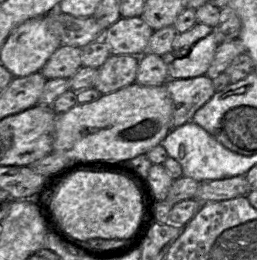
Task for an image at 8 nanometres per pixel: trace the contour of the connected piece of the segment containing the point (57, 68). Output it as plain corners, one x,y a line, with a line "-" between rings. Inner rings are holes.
61,45
48,59
41,73
47,79
71,78
81,67
81,48

